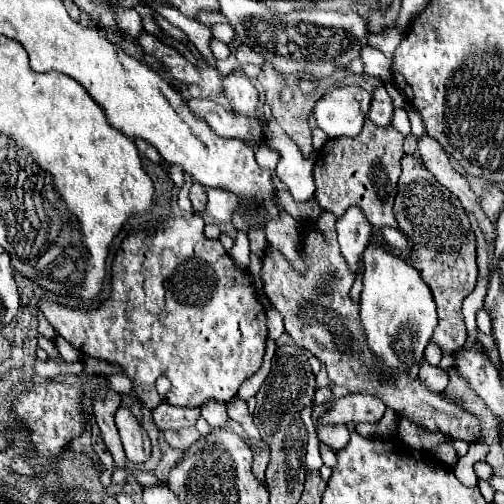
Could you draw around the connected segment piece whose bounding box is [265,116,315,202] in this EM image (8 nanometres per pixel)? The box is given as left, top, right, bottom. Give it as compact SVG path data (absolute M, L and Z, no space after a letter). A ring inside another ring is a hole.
M275 116L265 120L265 146L279 154L275 176L289 188L297 202L313 198L313 162L309 162L297 144L281 130Z

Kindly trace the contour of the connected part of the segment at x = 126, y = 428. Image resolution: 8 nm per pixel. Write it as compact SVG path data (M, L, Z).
M119 408L115 412L115 424L127 458L135 464L145 462L151 454L151 442L147 432L143 432L139 420L133 416L133 412L129 408Z

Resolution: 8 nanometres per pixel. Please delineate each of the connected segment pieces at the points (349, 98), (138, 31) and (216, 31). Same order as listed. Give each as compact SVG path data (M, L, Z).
M343 86L323 94L313 104L317 126L329 136L357 136L367 118L371 94L359 86Z
M117 10L117 22L133 40L137 40L145 32L141 16L135 10Z
M215 24L215 26L211 26L211 34L213 34L213 38L225 42L227 46L231 46L231 42L235 38L235 32L233 32L233 28L229 24Z

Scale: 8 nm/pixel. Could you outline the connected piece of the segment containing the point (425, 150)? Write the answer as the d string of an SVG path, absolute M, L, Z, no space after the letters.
M423 134L423 136L417 138L417 152L419 152L425 168L435 176L435 180L441 186L445 186L447 190L451 190L461 200L463 208L477 216L479 226L485 232L485 236L493 238L495 226L491 226L491 222L485 218L485 214L483 214L477 198L475 198L475 194L471 192L467 180L463 180L463 176L457 170L453 170L453 166L449 162L449 156L441 148L441 144L435 138L431 138L429 134Z

